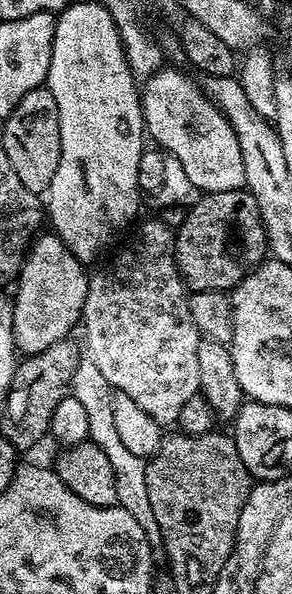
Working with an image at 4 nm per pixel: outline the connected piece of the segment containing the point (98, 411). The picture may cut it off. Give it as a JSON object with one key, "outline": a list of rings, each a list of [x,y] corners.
{"outline":[[[89,358],[79,359],[76,372],[73,374],[71,395],[83,405],[87,413],[89,441],[100,446],[104,454],[107,455],[112,470],[116,474],[117,505],[128,510],[132,514],[132,518],[135,518],[136,522],[140,523],[140,528],[144,530],[145,537],[148,538],[150,552],[158,560],[165,555],[165,552],[162,548],[160,528],[156,523],[156,516],[153,513],[152,504],[148,497],[145,459],[130,453],[128,446],[119,439],[112,413],[113,393],[113,388],[110,387],[108,380],[104,378],[104,374],[97,369],[96,364]]]}

